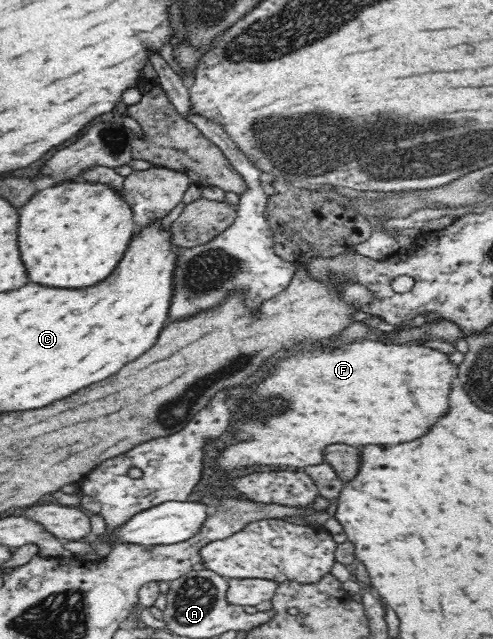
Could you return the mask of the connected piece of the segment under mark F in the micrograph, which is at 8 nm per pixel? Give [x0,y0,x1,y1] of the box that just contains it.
[235,338,457,470]

